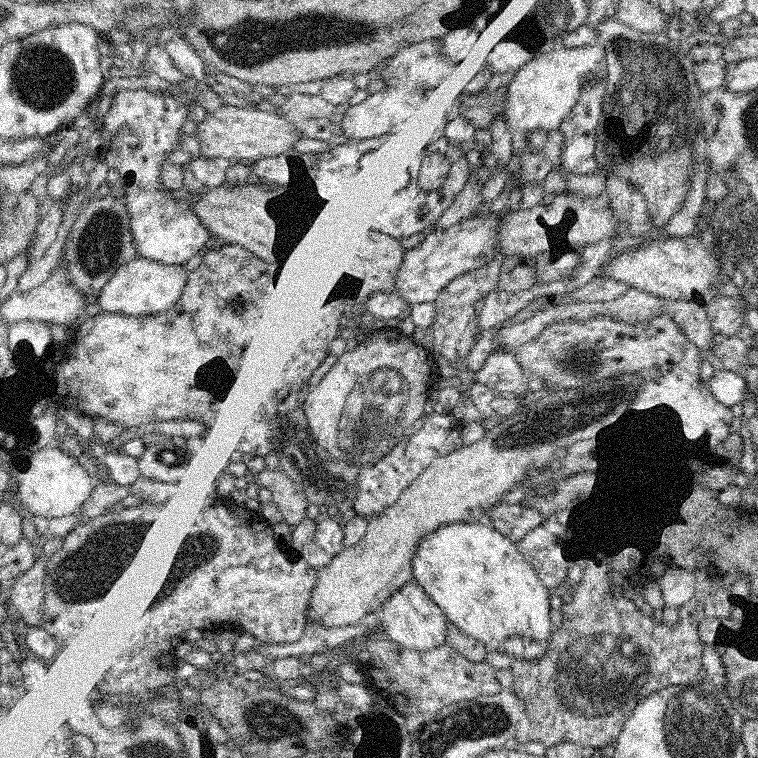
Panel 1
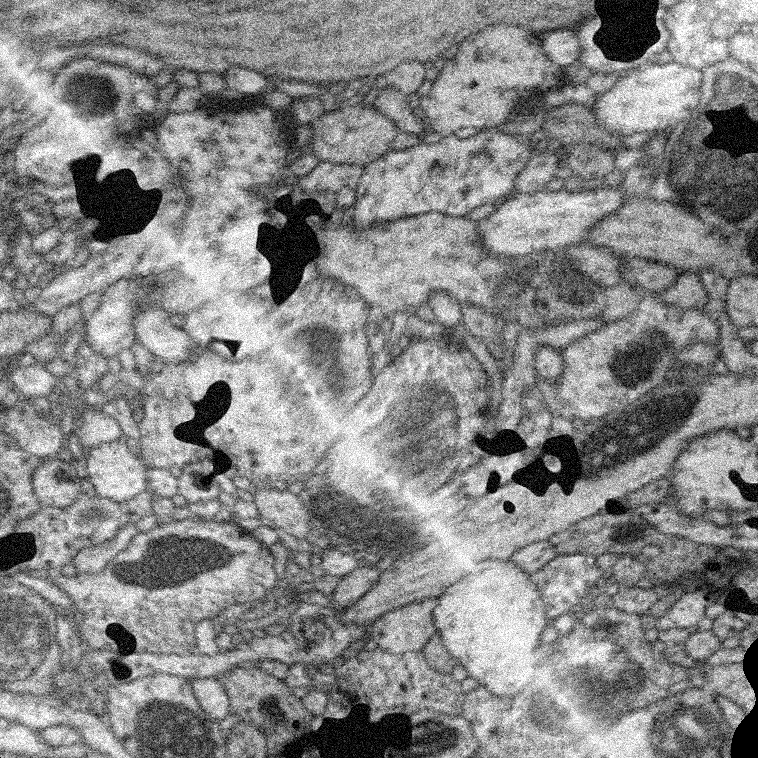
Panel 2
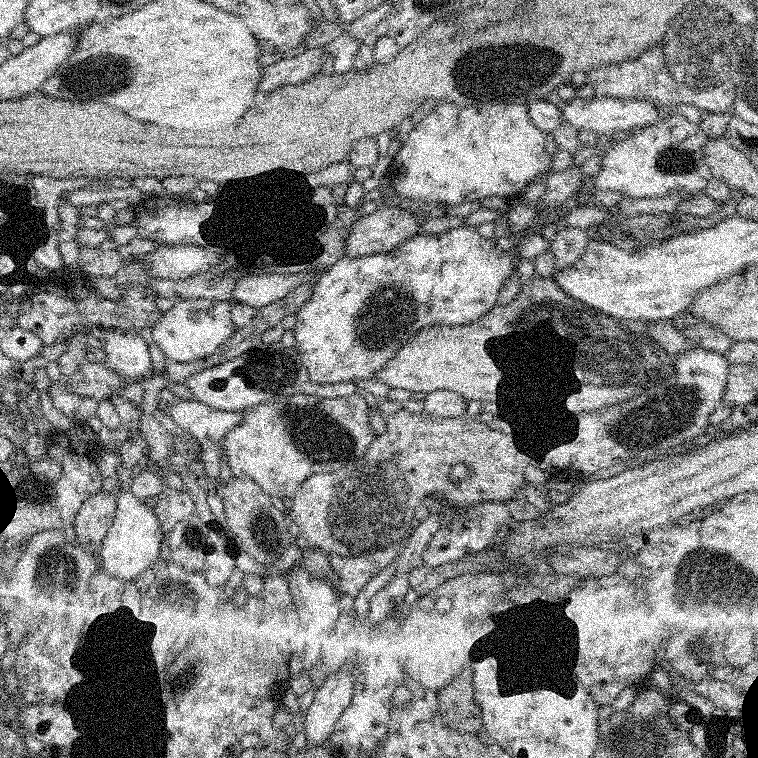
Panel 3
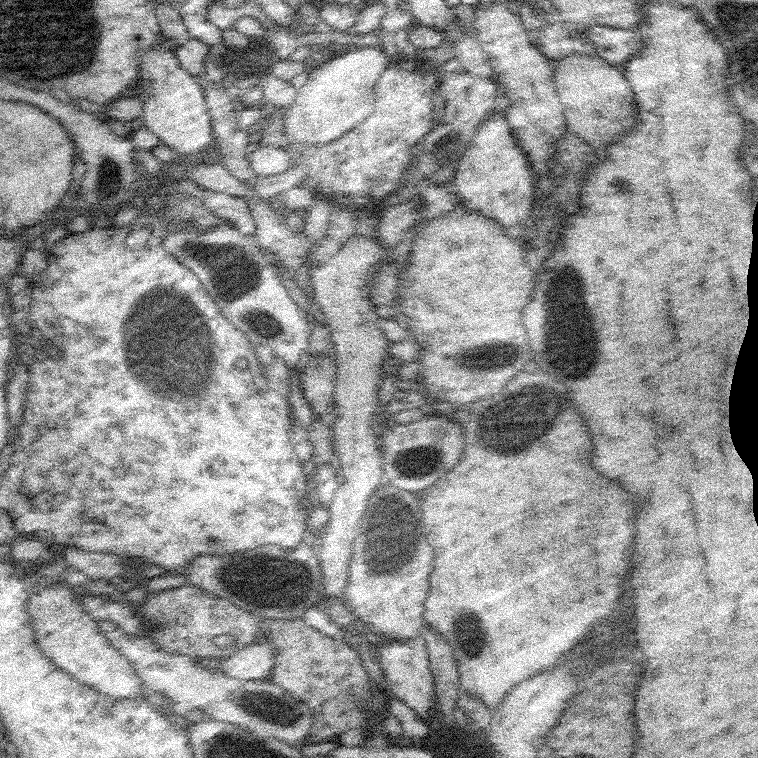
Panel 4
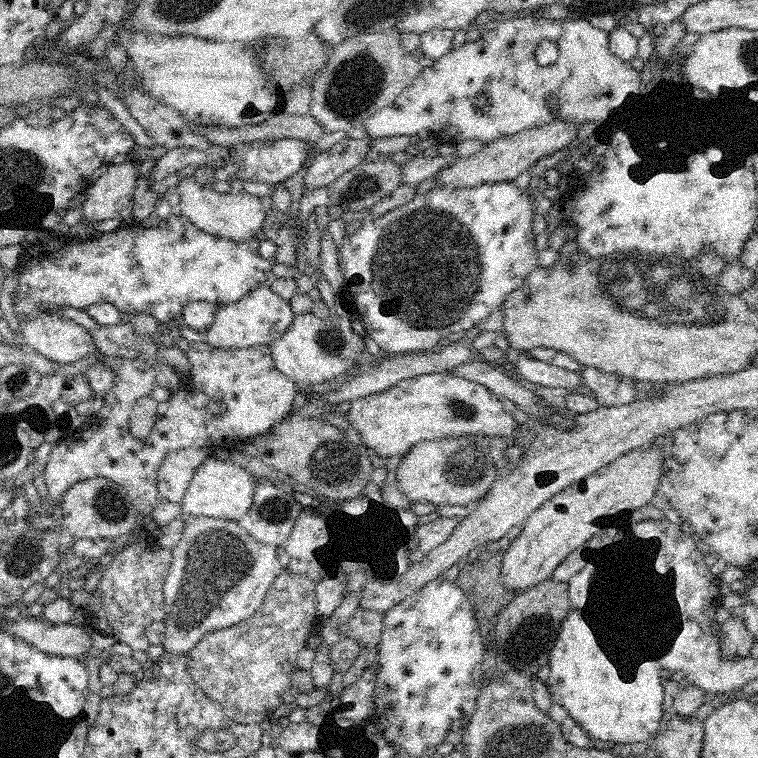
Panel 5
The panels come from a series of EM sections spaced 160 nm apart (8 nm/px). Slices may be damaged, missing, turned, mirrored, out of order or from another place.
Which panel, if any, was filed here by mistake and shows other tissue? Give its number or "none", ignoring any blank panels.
4

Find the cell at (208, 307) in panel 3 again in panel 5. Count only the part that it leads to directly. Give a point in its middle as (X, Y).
(266, 316)

